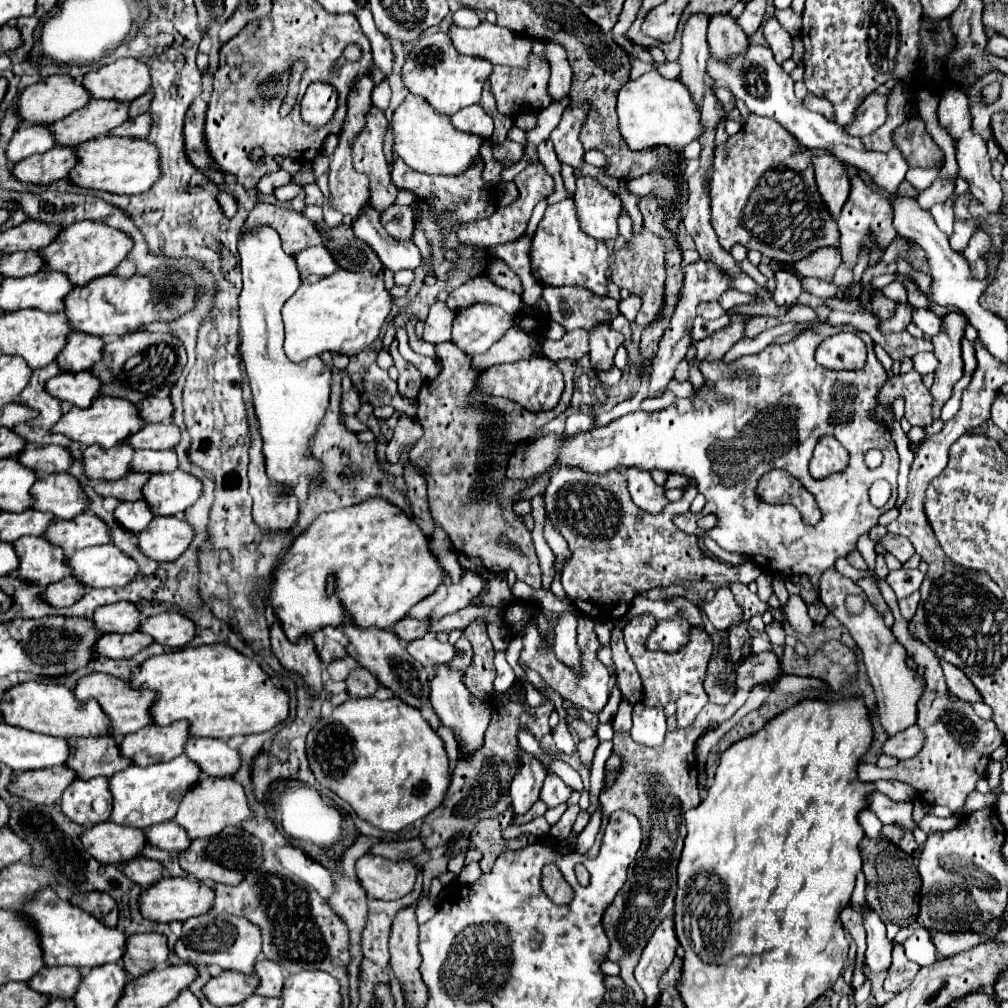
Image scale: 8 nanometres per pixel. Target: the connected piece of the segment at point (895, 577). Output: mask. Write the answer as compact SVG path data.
M898 569L898 571L890 571L890 575L886 577L888 585L894 589L898 599L904 599L914 591L918 591L922 579L924 575L920 573L920 569Z

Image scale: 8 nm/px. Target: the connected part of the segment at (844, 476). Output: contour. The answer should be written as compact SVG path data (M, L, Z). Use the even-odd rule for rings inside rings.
M815 324L806 333L796 337L788 345L770 345L758 355L742 357L734 365L722 363L704 363L700 367L702 375L706 377L708 385L700 389L700 397L692 403L688 399L676 399L668 409L658 411L656 415L648 415L648 411L634 411L628 413L608 425L594 427L588 433L578 433L574 437L558 437L558 435L546 435L536 441L524 441L508 457L506 465L506 475L510 479L524 479L530 481L542 473L548 471L548 467L558 465L558 467L576 467L586 473L610 473L616 469L624 467L636 467L642 471L652 471L652 469L662 469L668 473L684 473L692 481L696 481L698 491L706 497L706 507L700 515L716 515L718 523L710 531L702 531L696 525L698 515L694 517L692 513L676 517L676 525L692 535L706 535L714 539L722 549L732 551L732 553L742 553L750 557L758 567L764 567L764 573L776 571L784 573L786 577L790 575L806 575L814 589L818 591L820 577L826 569L832 569L836 559L846 557L850 551L856 549L856 541L860 535L868 533L876 523L882 513L894 507L894 501L898 497L896 493L896 477L898 477L898 453L896 445L890 437L890 431L876 423L870 415L872 407L876 407L876 391L880 389L880 383L888 379L882 363L878 361L874 353L874 343L868 343L868 359L864 365L864 377L860 377L862 387L846 387L842 381L837 381L838 372L824 369L814 361L814 351L820 343L842 330L844 325L830 326L828 324ZM820 435L834 435L841 445L846 447L850 453L848 467L842 473L830 475L826 479L814 479L810 477L808 463L810 463L810 451L816 445L816 439ZM868 449L880 449L884 455L884 461L876 469L868 469L864 463L864 455ZM754 465L780 465L776 469L786 469L794 477L800 479L800 483L814 495L822 517L816 525L806 525L798 516L798 509L792 505L768 505L768 503L758 503L758 497L754 493L758 479L758 469ZM876 479L886 479L892 485L892 497L890 501L882 507L876 509L872 507L868 499L868 487Z

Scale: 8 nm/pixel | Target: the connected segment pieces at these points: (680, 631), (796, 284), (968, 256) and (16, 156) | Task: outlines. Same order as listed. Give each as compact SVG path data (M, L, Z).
M682 615L658 621L658 625L654 627L654 631L646 639L646 647L650 651L674 653L674 651L682 649L688 643L690 631L692 631L692 625Z
M776 271L776 293L774 293L774 301L780 307L792 307L796 305L798 297L802 293L802 285L800 279L790 273L790 271Z
M978 231L978 233L974 233L974 235L970 237L970 243L968 243L968 247L962 251L962 255L964 255L964 259L966 259L968 263L972 263L972 261L976 261L978 257L984 257L984 253L990 249L990 245L992 245L990 235Z
M20 125L8 143L6 159L10 163L18 163L30 155L44 153L48 149L52 149L52 135L48 135L46 127L24 127L24 125Z

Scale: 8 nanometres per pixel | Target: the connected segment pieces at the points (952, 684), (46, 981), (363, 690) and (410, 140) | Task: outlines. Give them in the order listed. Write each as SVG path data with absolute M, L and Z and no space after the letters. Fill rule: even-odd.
M940 661L940 665L946 675L946 685L952 693L956 693L964 701L980 701L980 697L976 695L976 687L972 687L972 681L958 667L944 661Z
M42 967L30 981L28 987L48 997L72 997L80 985L80 971L76 967Z
M356 667L354 671L348 673L346 681L346 691L350 697L372 697L376 693L376 689L380 687L380 683L376 683L376 677L364 669L364 667Z
M408 95L400 107L394 111L390 127L394 133L394 145L392 153L396 159L402 159L408 167L420 173L438 173L438 175L458 175L460 171L466 171L472 163L472 159L480 157L480 137L462 133L452 127L450 117L446 115L436 115L432 107L418 105L424 103L424 99L416 95ZM416 103L416 105L412 105Z

